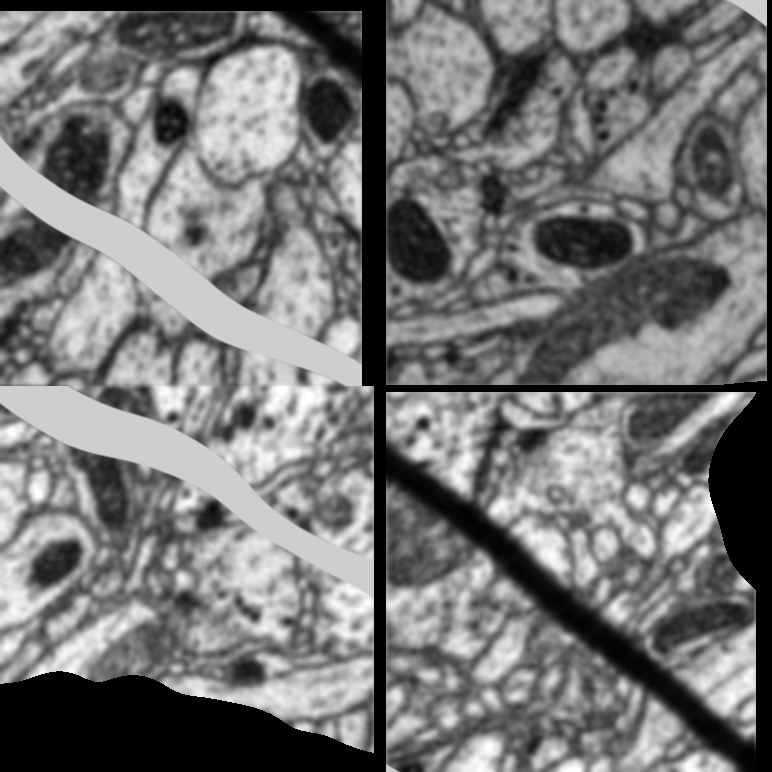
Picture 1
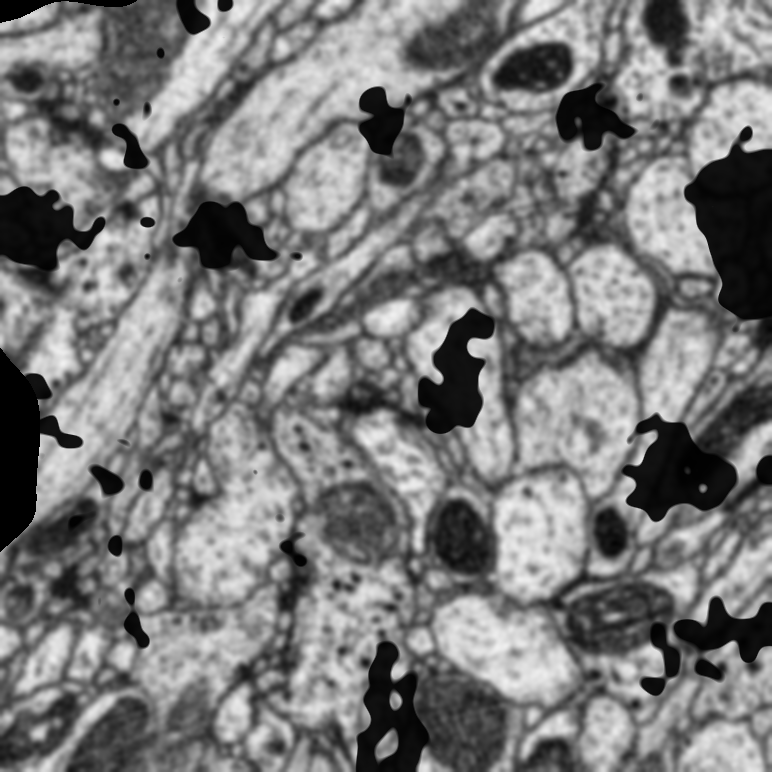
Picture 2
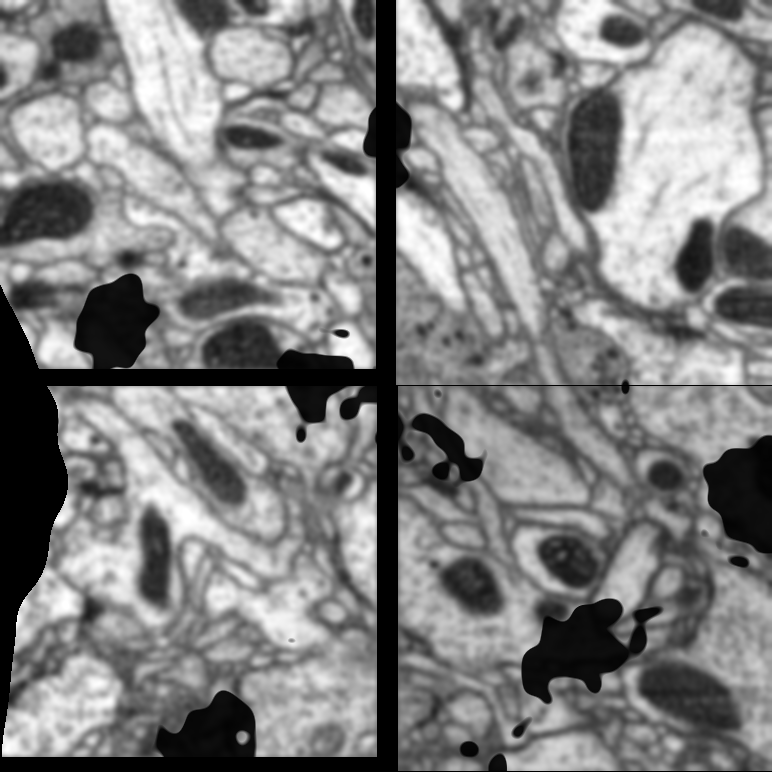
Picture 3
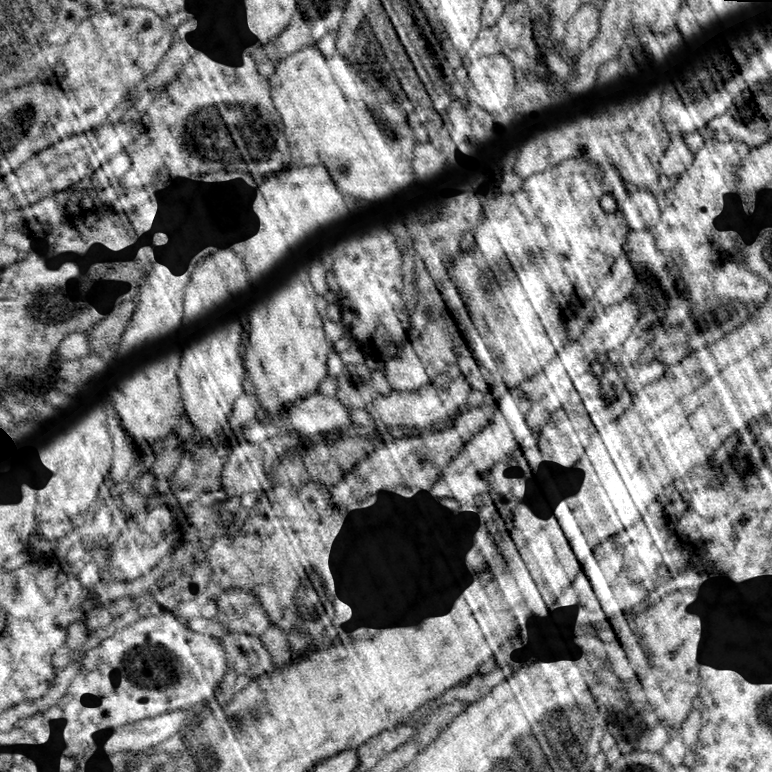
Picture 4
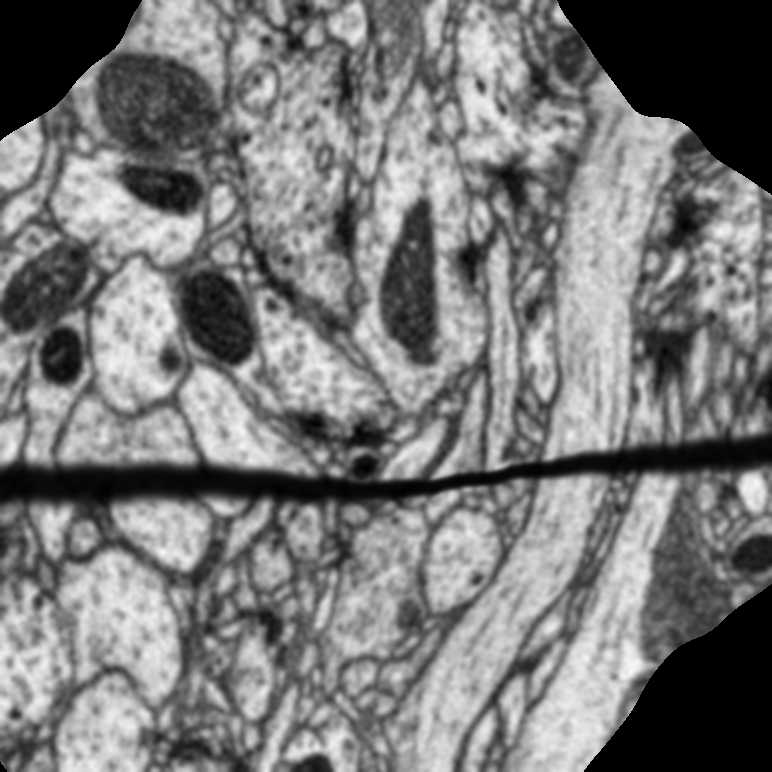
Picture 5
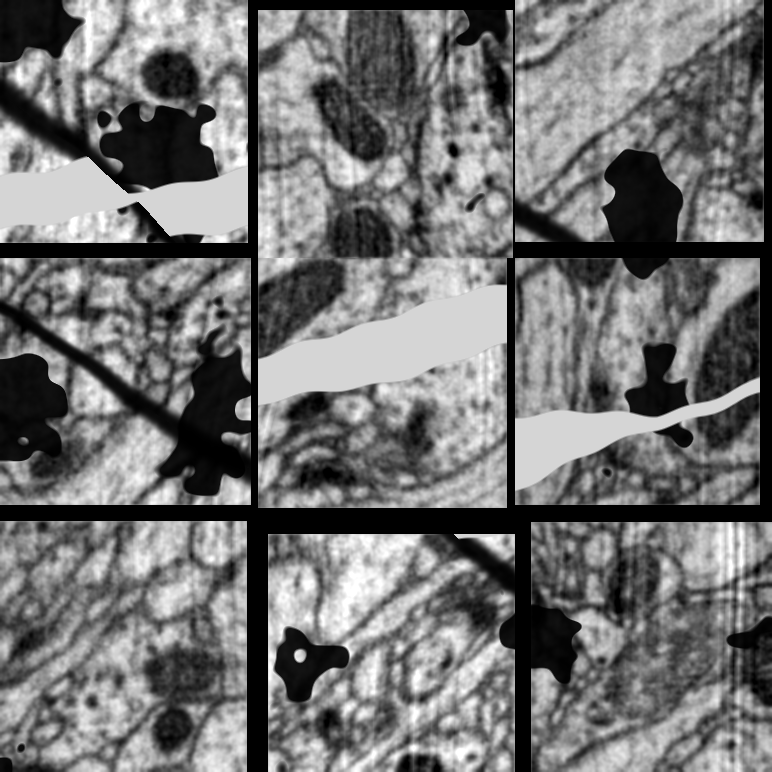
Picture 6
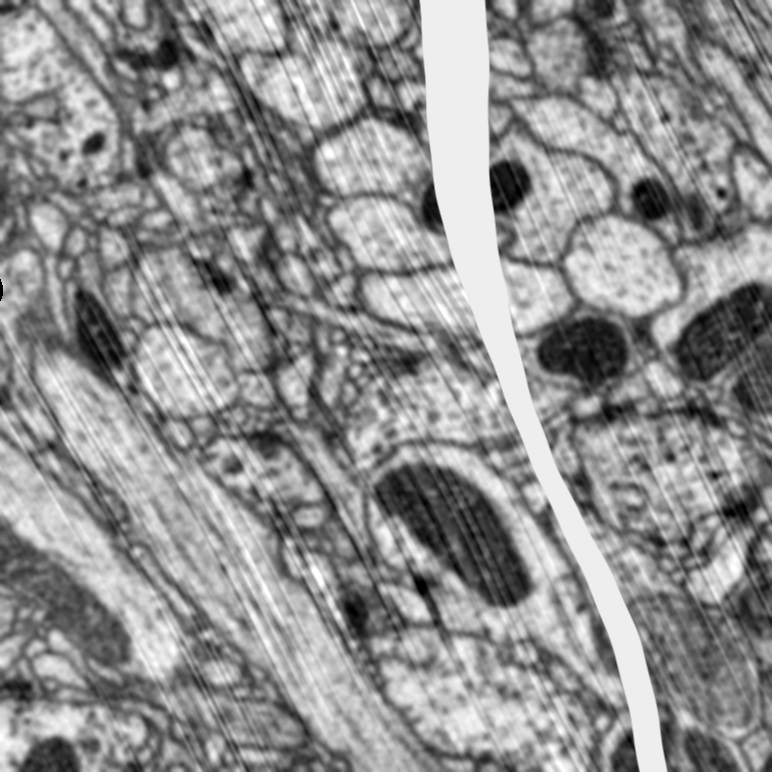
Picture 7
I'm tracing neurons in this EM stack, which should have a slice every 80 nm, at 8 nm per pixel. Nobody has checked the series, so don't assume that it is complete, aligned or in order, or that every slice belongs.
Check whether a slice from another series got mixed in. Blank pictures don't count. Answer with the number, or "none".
3

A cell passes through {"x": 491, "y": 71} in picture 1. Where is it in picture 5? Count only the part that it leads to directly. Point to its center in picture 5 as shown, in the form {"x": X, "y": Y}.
{"x": 119, "y": 613}

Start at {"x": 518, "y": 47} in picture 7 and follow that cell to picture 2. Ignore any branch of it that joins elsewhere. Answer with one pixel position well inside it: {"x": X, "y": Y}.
{"x": 713, "y": 384}

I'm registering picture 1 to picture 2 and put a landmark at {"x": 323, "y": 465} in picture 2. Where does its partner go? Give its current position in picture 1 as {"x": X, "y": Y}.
{"x": 445, "y": 590}

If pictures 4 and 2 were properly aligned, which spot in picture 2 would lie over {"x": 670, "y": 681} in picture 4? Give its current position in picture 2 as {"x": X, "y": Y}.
{"x": 39, "y": 171}

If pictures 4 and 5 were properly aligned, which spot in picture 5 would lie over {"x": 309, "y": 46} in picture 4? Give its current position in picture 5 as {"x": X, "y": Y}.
{"x": 77, "y": 162}

